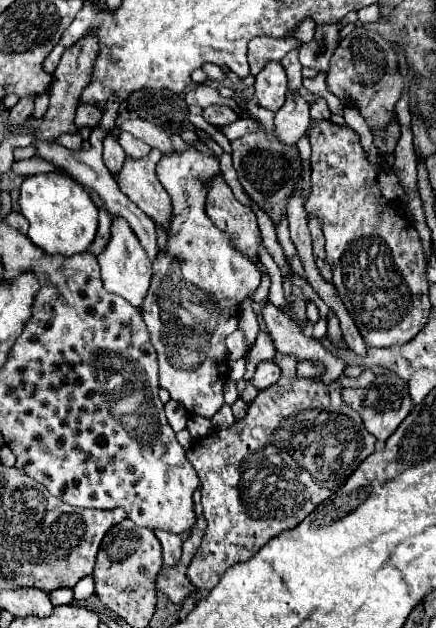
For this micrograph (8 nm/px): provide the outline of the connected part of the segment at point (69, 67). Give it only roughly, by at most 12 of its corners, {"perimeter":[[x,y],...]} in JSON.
{"perimeter":[[95,31],[53,73],[37,139],[75,133],[75,109],[99,55]]}

